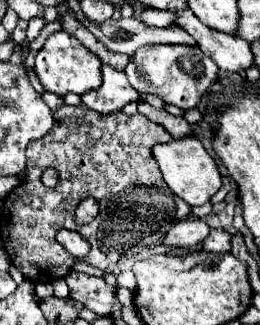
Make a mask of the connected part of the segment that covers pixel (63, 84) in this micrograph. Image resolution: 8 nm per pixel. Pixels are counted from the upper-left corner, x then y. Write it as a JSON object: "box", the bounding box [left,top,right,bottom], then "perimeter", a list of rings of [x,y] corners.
{"box":[35,32,101,96],"perimeter":[[[55,32],[51,34],[43,48],[37,52],[35,56],[35,74],[37,78],[41,80],[43,88],[47,92],[53,92],[53,94],[59,94],[59,96],[65,96],[69,92],[75,92],[75,94],[85,94],[89,90],[97,90],[99,88],[99,82],[101,82],[101,60],[91,54],[77,38],[69,36],[67,32]]]}

